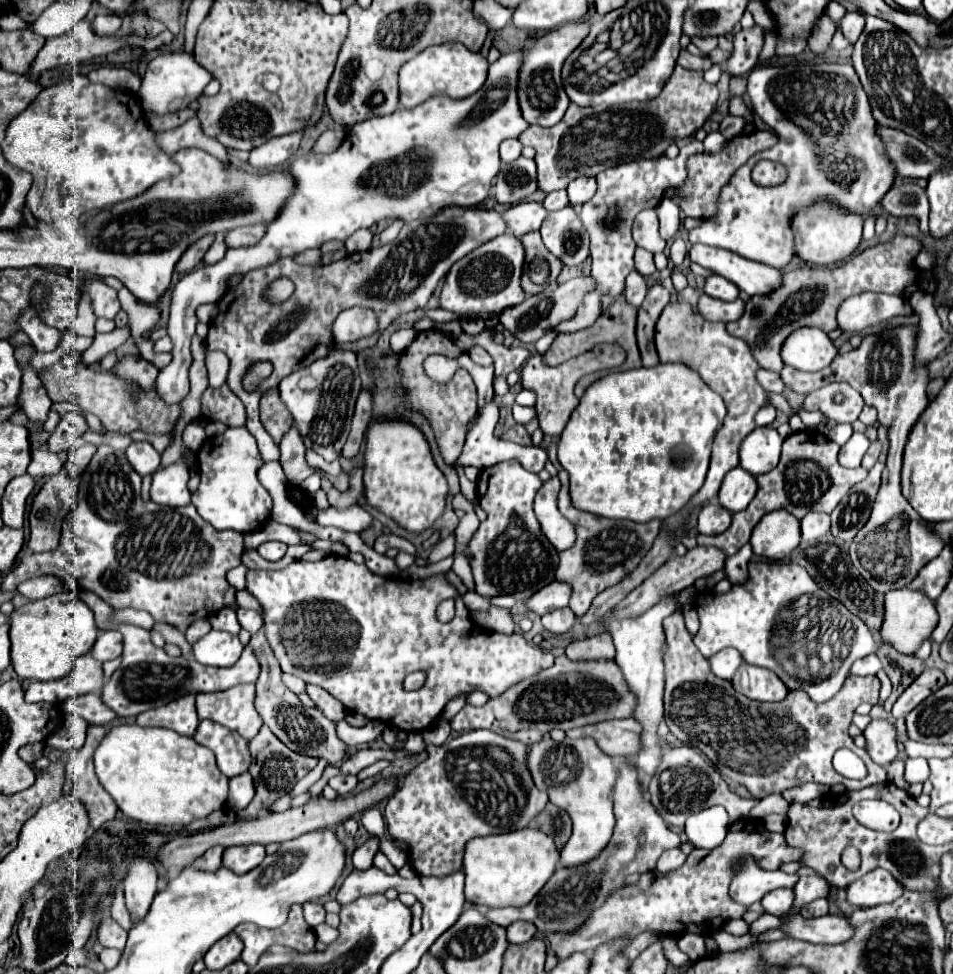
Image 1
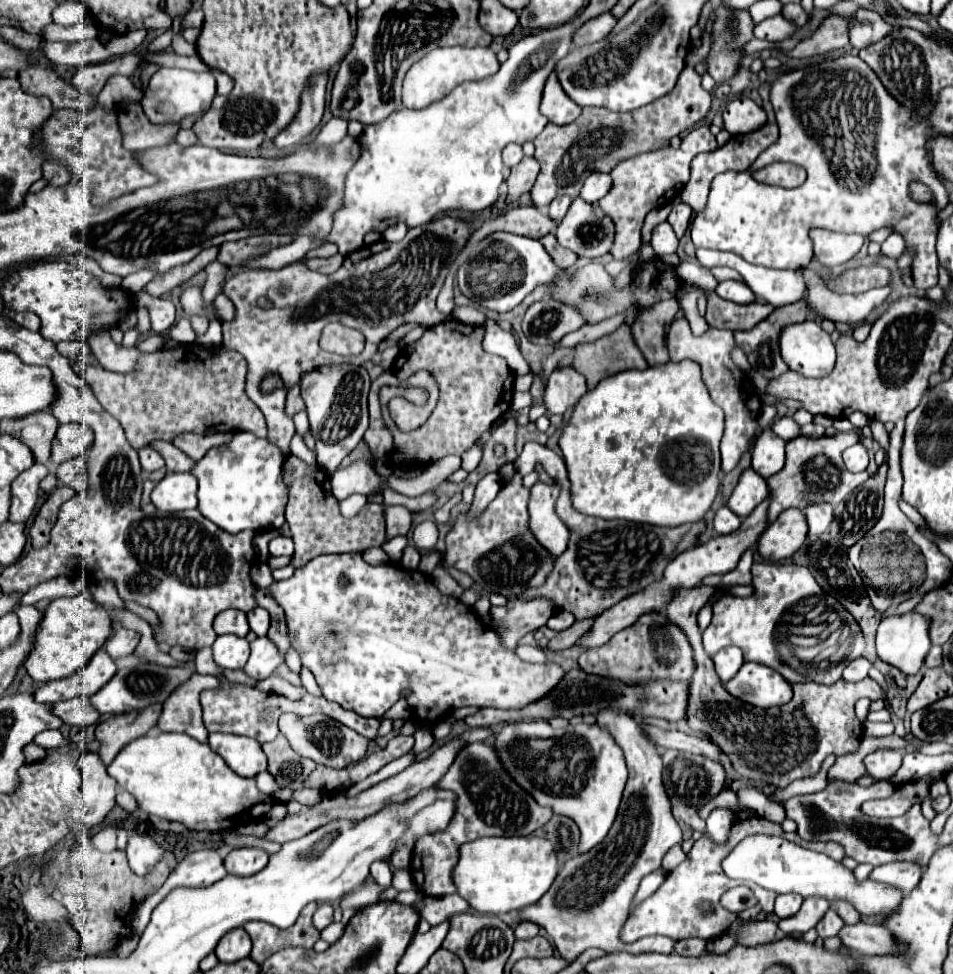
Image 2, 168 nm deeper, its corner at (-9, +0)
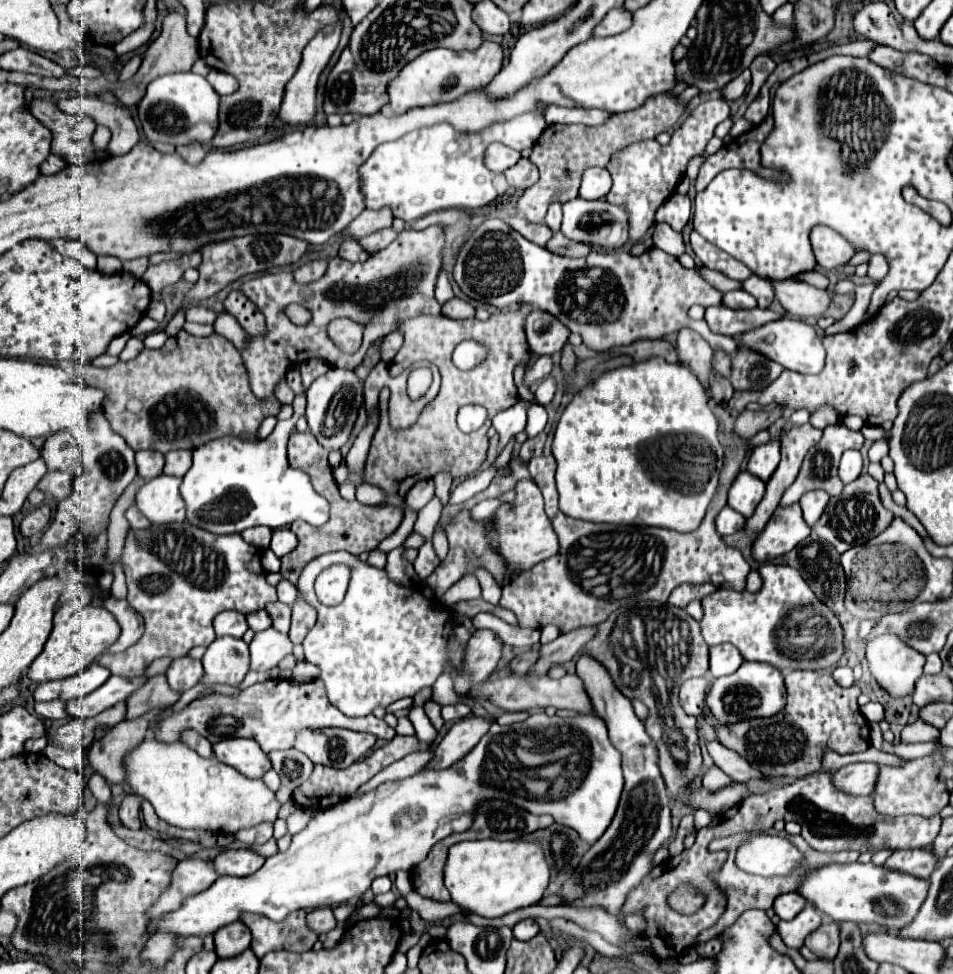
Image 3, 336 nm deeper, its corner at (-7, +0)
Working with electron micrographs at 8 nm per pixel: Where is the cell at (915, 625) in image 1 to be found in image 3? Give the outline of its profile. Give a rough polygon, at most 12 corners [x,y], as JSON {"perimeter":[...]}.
{"perimeter":[[872,638],[866,660],[892,696],[912,694],[924,654],[896,638]]}

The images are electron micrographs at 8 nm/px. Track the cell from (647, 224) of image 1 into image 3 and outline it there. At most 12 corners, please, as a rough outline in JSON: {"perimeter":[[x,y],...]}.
{"perimeter":[[654,224],[654,246],[670,256],[684,254],[682,234]]}

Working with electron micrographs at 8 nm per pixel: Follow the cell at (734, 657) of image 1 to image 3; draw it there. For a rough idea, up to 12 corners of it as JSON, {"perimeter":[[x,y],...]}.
{"perimeter":[[732,644],[710,648],[714,678],[734,674],[744,658]]}

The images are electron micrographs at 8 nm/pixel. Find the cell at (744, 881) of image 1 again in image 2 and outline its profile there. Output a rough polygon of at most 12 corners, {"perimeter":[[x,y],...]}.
{"perimeter":[[754,834],[726,856],[728,878],[776,894],[894,914],[900,888],[826,854]]}

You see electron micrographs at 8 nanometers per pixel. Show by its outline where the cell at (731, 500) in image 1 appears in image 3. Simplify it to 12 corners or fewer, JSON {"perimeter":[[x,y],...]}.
{"perimeter":[[740,472],[730,486],[728,506],[752,516],[764,496],[764,482]]}

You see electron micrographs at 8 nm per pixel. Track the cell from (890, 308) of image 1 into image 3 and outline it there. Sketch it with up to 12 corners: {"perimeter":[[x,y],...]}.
{"perimeter":[[724,304],[706,308],[710,330],[740,336],[784,318],[758,306],[734,310]]}

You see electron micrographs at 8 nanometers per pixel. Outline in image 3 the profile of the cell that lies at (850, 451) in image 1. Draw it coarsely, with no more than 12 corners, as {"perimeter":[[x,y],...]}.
{"perimeter":[[846,450],[840,462],[844,484],[854,482],[862,472],[862,454]]}

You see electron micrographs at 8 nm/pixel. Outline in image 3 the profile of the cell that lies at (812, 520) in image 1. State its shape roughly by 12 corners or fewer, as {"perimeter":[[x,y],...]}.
{"perimeter":[[812,490],[800,498],[804,520],[814,526],[830,496]]}

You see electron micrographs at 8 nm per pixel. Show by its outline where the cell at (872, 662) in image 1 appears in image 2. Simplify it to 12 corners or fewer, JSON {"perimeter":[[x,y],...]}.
{"perimeter":[[856,658],[844,668],[842,680],[858,682],[872,668],[866,658]]}

